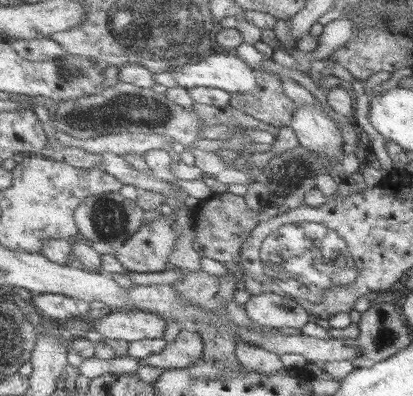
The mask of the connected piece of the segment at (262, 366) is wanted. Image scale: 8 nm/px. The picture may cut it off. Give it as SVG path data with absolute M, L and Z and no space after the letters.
M242 341L238 346L240 362L256 372L273 375L286 368L283 357L262 346Z

